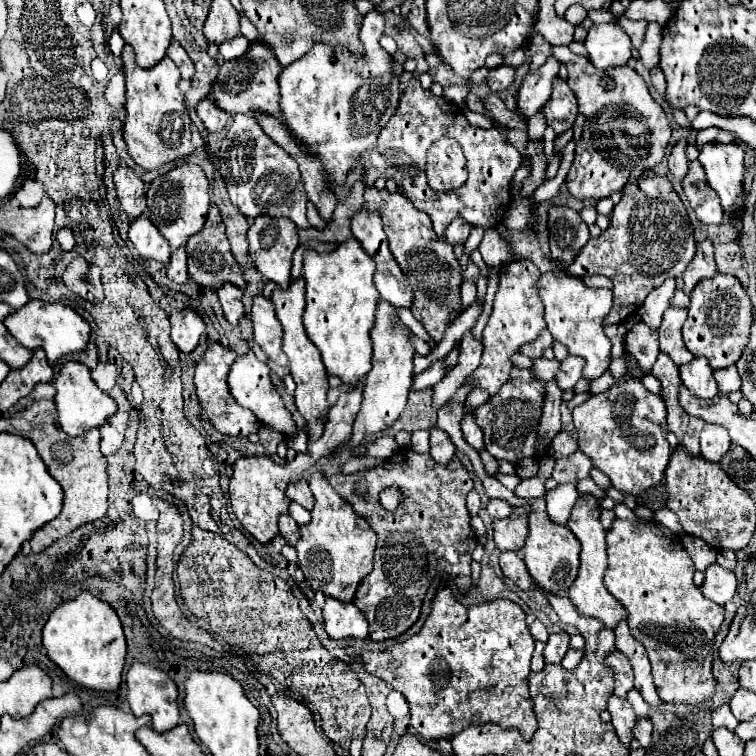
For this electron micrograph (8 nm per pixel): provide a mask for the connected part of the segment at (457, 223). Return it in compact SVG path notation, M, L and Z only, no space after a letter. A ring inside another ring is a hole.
M456 218L456 220L452 220L450 226L446 228L446 240L448 240L452 246L464 244L466 238L468 238L468 234L470 234L470 228L472 228L472 226L470 226L468 222L462 222L460 218Z

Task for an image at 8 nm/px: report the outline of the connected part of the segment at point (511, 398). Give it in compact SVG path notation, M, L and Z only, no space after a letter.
M526 368L512 370L512 378L500 388L500 394L492 394L482 406L474 410L474 418L484 432L486 450L496 460L506 460L510 464L518 464L522 458L534 458L536 452L536 424L542 416L544 388L546 384L532 378L532 372Z

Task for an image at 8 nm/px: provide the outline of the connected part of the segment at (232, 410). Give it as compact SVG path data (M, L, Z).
M210 342L208 350L204 352L202 360L196 366L194 372L194 386L196 386L196 396L198 396L198 404L204 410L206 418L210 420L210 424L222 432L224 436L250 436L252 432L258 432L260 422L258 418L252 414L252 410L242 408L236 404L236 400L232 398L232 394L228 392L228 384L226 384L226 376L228 370L232 366L232 362L236 360L236 352L230 348L224 348L220 342Z

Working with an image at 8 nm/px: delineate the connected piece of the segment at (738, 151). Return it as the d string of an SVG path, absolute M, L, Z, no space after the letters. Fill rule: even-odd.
M704 144L700 148L700 158L698 160L706 170L708 184L718 192L724 212L728 216L734 216L736 210L738 210L738 214L742 214L744 206L738 208L736 198L740 198L740 190L742 190L740 182L744 180L744 150L738 144L734 144L734 148L728 148L728 146L722 146L722 144Z

